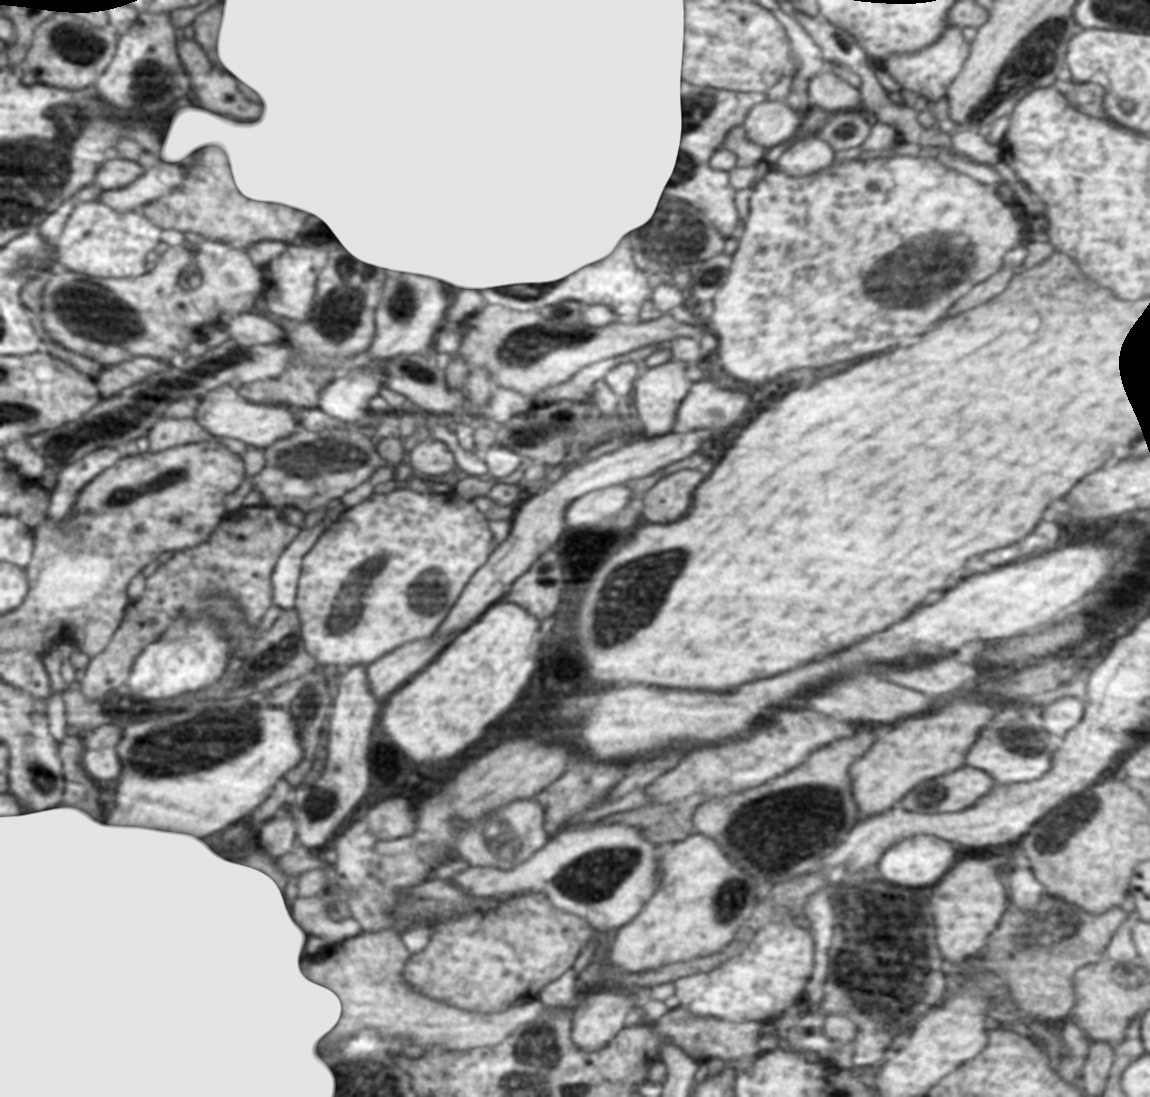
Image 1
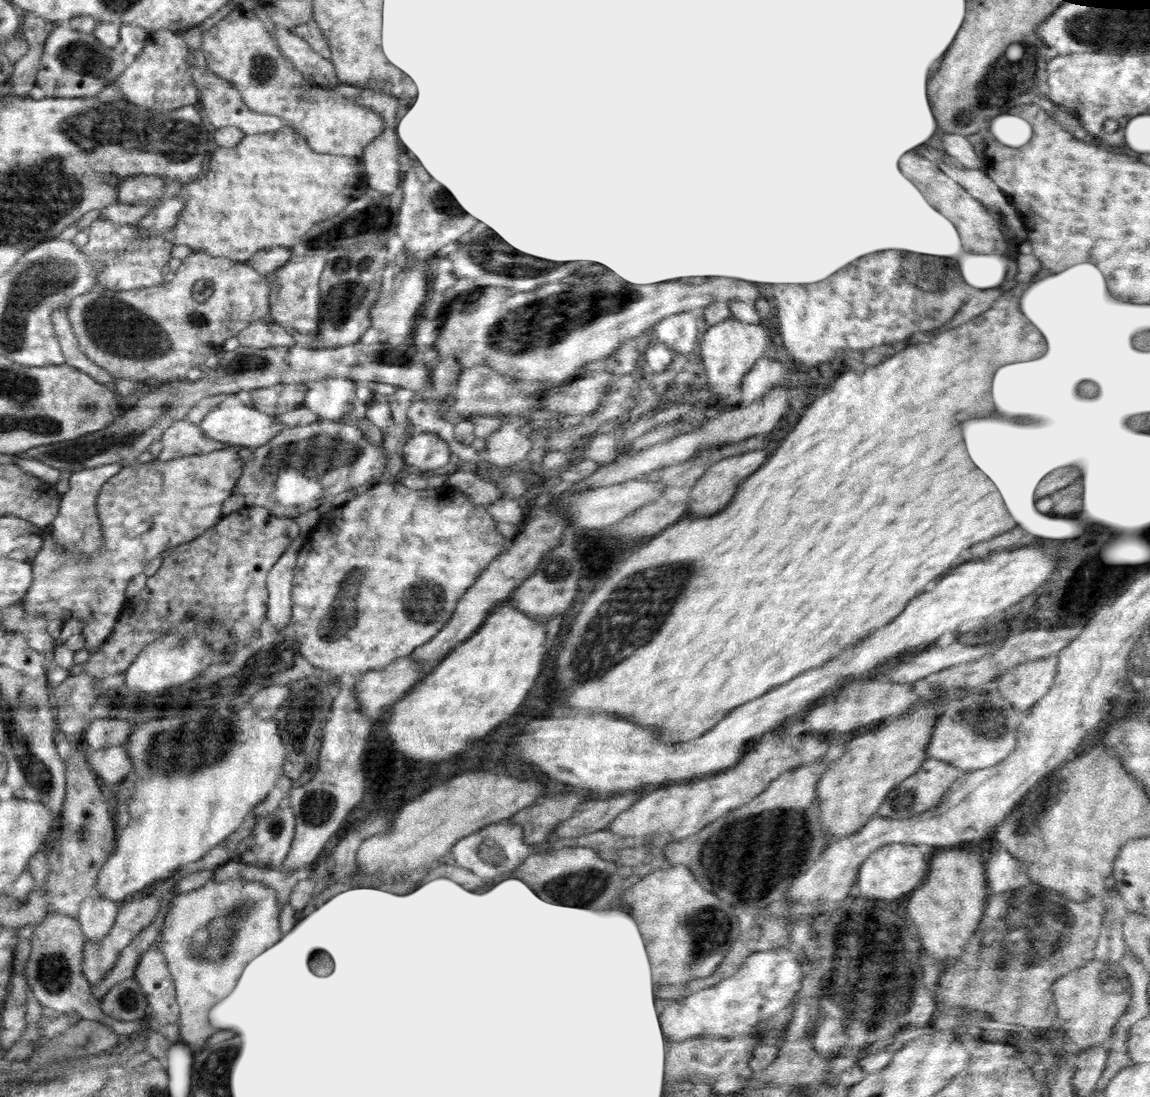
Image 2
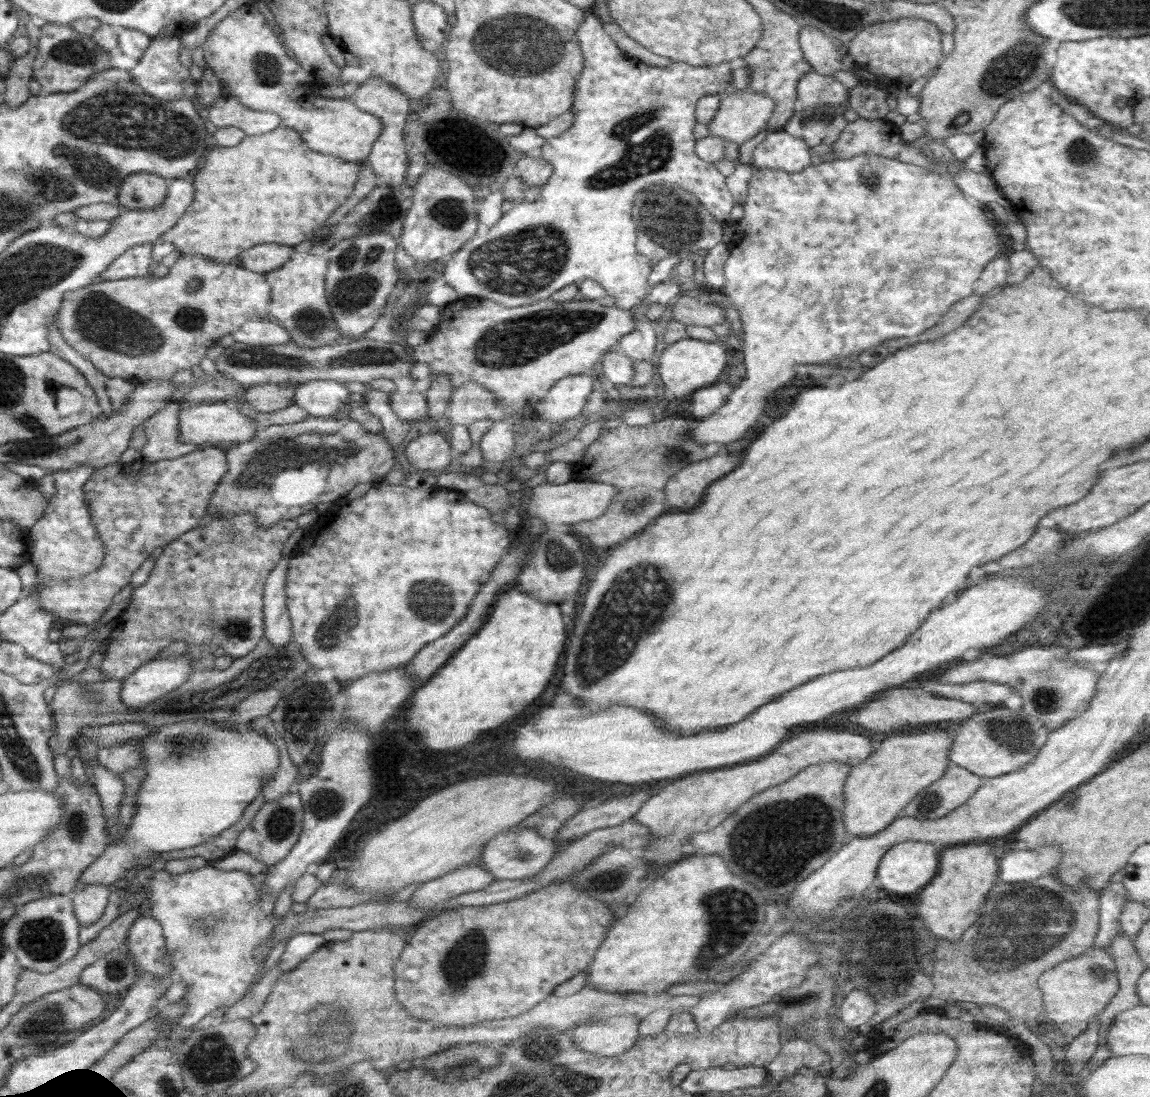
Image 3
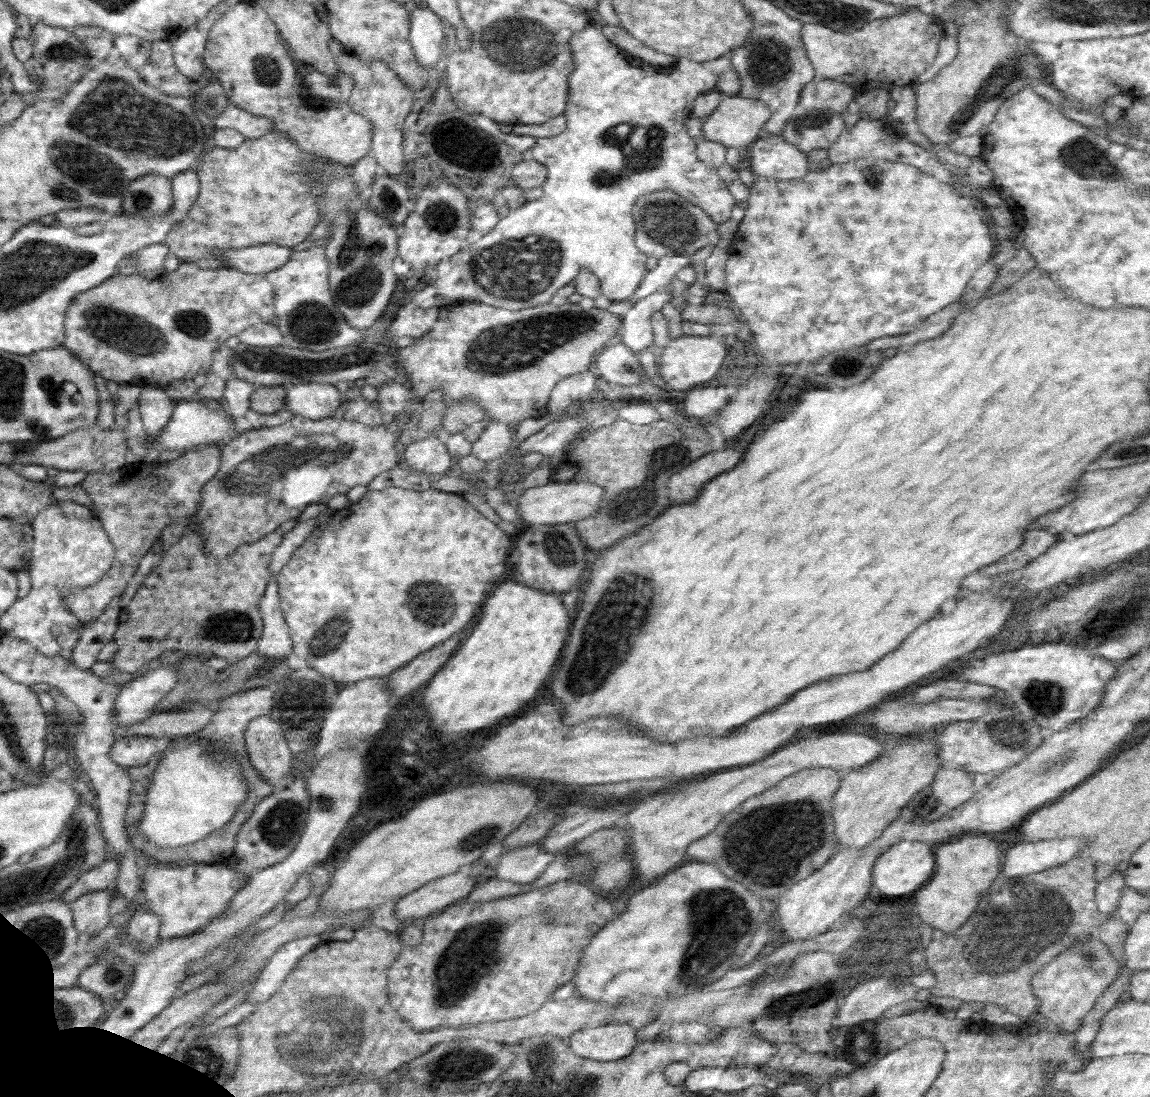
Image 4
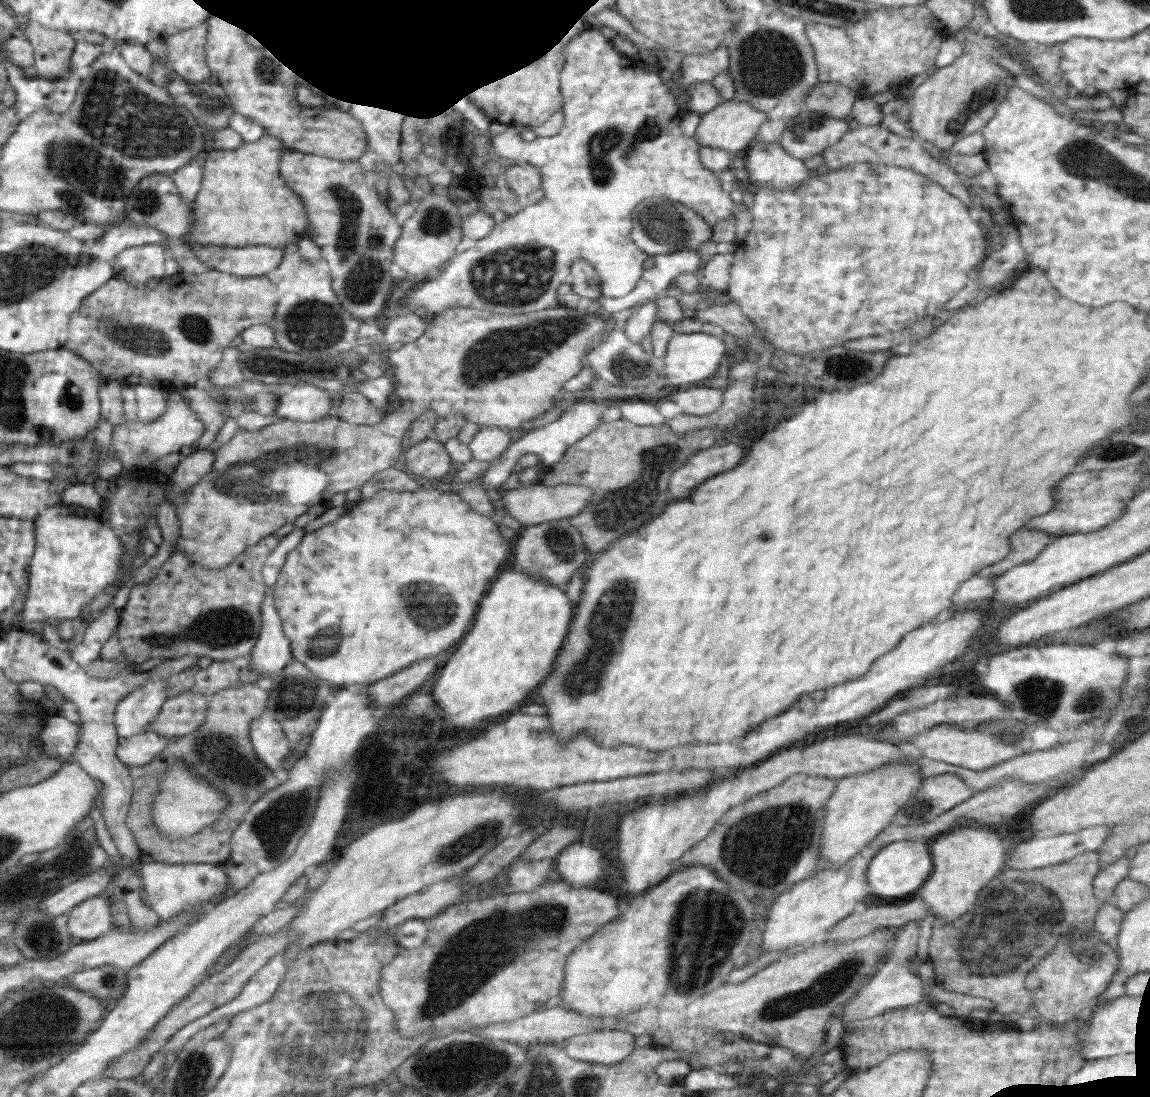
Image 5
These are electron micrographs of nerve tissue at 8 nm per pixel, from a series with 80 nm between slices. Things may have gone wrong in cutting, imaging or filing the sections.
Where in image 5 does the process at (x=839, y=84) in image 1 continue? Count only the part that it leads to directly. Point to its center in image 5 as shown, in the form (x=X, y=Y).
(x=833, y=99)

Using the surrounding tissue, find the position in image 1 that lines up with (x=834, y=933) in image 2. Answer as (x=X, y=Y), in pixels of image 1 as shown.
(x=847, y=914)

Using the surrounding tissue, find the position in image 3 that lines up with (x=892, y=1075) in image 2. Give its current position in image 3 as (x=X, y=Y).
(x=902, y=1061)

